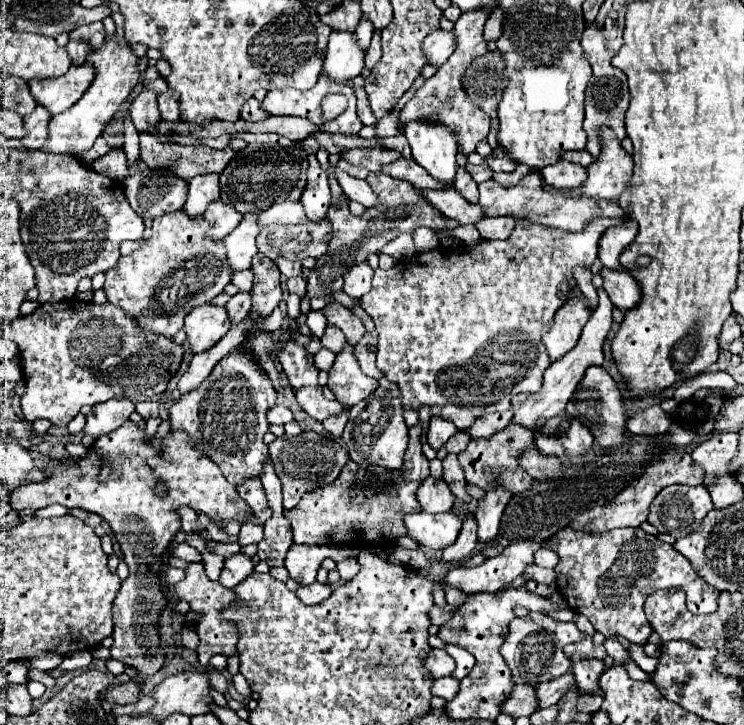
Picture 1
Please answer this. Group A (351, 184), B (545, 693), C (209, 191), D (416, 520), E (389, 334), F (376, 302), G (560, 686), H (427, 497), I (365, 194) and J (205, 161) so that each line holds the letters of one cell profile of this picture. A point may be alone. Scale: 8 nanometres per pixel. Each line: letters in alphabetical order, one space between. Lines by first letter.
A I
B G
C
D
E F
H
J

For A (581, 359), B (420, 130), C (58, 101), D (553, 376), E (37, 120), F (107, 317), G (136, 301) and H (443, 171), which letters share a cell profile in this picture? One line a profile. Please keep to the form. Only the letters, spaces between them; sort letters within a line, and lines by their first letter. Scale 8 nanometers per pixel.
A D
B H
C
E
F
G

